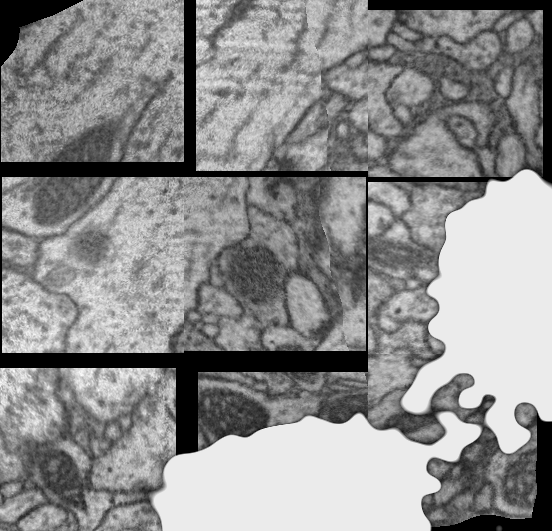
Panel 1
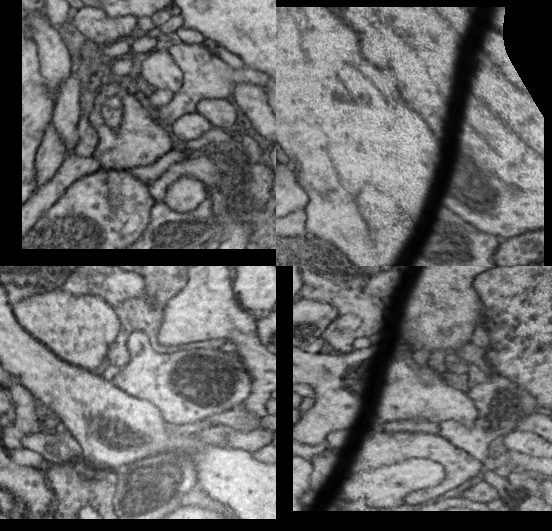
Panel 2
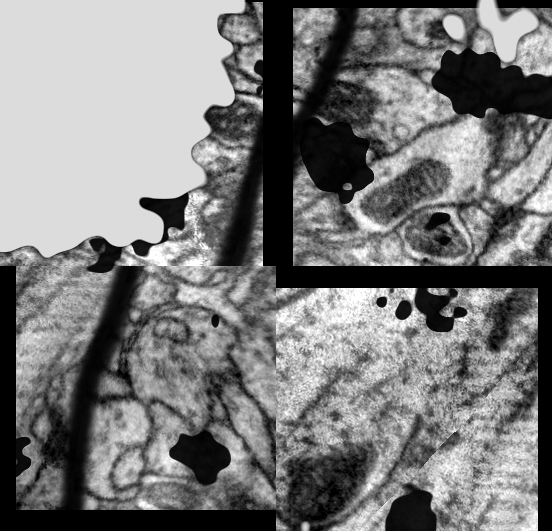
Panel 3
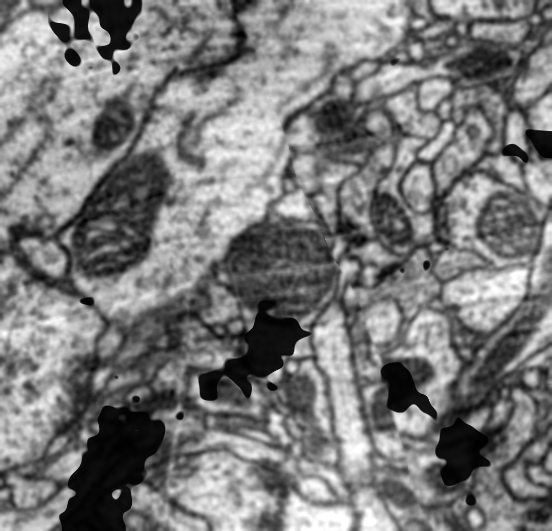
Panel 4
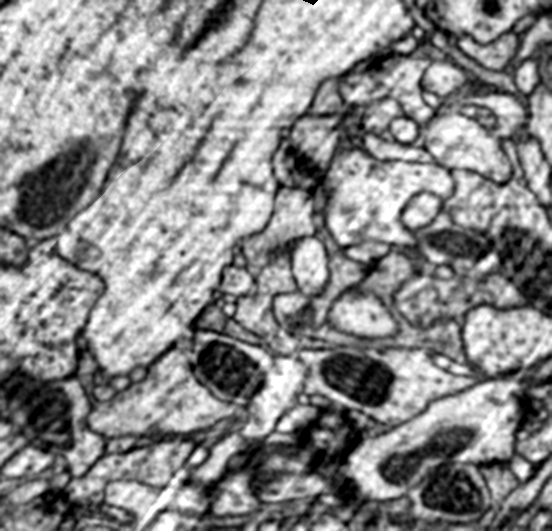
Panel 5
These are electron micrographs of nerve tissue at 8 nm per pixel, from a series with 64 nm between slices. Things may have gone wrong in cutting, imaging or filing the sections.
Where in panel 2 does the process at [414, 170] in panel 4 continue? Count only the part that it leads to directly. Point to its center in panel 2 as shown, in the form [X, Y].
[182, 196]

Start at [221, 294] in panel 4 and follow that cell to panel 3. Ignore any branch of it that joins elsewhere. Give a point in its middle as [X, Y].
[240, 28]

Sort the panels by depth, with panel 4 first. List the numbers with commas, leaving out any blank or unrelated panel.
4, 2, 1, 5, 3

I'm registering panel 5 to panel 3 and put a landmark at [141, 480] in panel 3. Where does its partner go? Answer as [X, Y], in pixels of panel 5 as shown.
[435, 227]

